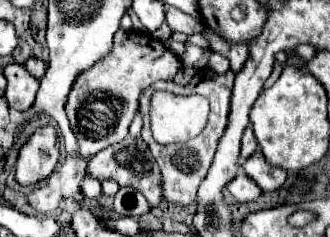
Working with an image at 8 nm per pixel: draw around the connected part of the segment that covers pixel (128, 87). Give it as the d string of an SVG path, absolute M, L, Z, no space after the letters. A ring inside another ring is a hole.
M120 28L114 34L114 46L110 54L92 68L78 74L68 94L66 114L76 134L80 154L90 158L96 152L122 142L128 136L128 126L138 112L138 98L142 90L158 80L172 80L180 68L180 58L172 54L162 42L142 38L134 30L126 32Z

